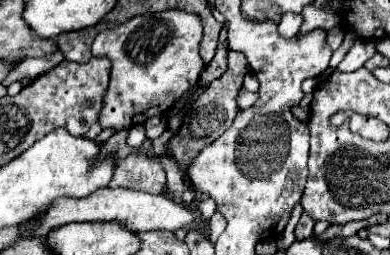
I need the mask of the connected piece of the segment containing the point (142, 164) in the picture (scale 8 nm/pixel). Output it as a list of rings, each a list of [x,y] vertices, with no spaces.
[[[133,152],[117,162],[109,188],[131,188],[161,194],[165,188],[165,170],[157,158]]]

